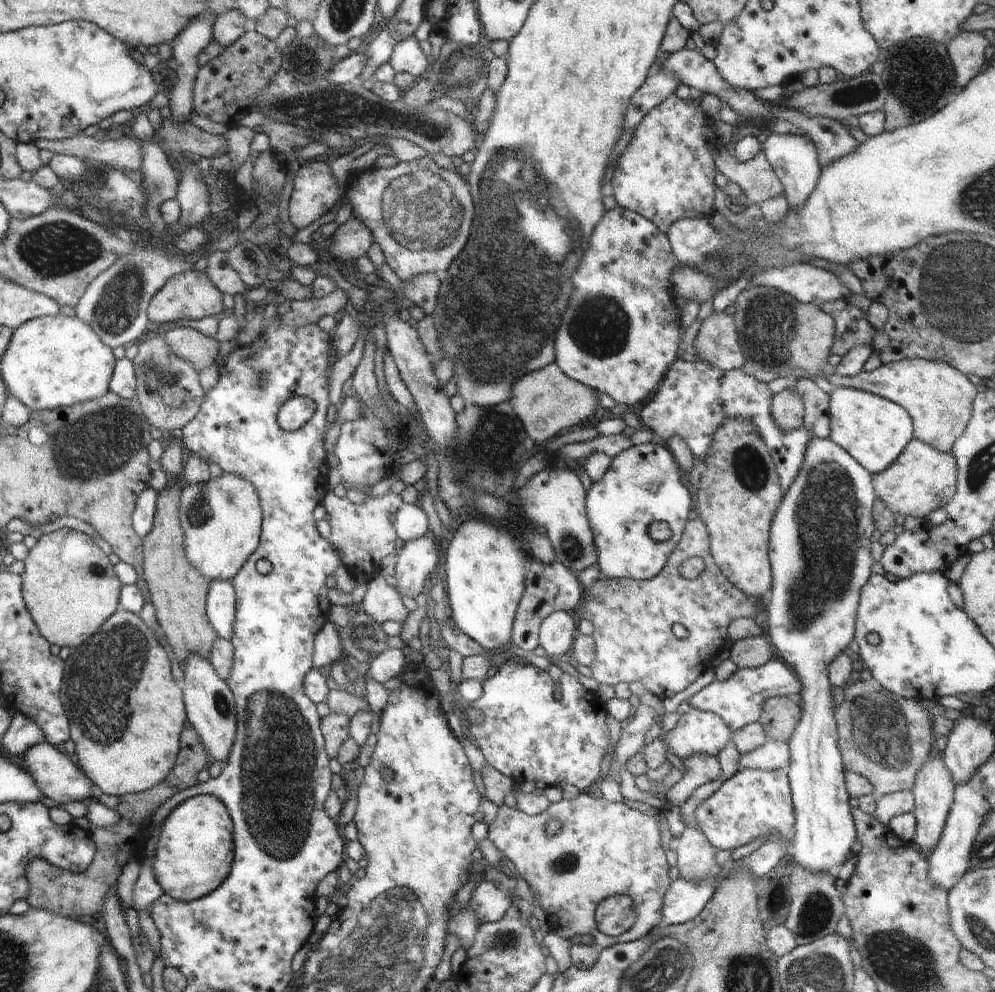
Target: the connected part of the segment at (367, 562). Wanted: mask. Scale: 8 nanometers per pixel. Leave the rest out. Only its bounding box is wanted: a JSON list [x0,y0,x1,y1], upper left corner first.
[324,492,402,606]

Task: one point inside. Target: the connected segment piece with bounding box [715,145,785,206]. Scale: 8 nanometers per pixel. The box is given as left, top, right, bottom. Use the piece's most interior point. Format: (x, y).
(757, 180)

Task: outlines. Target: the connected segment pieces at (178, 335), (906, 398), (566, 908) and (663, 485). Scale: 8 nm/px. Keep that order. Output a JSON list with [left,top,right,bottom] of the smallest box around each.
[[163,327,218,372],[826,358,978,453],[487,793,672,969],[586,440,692,581]]

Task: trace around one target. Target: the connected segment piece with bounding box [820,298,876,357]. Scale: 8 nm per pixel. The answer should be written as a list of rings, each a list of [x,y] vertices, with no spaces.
[[[848,298],[823,302],[820,308],[835,322],[831,354],[843,357],[857,346],[872,346],[876,329],[870,325],[867,313],[851,304]]]

